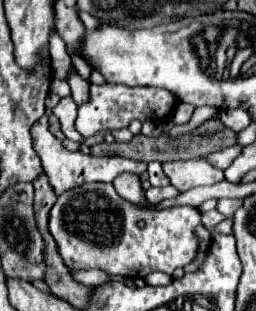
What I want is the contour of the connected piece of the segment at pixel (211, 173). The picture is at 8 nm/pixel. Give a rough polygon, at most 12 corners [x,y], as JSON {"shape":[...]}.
{"shape":[[205,159],[163,163],[171,185],[187,191],[223,181]]}

